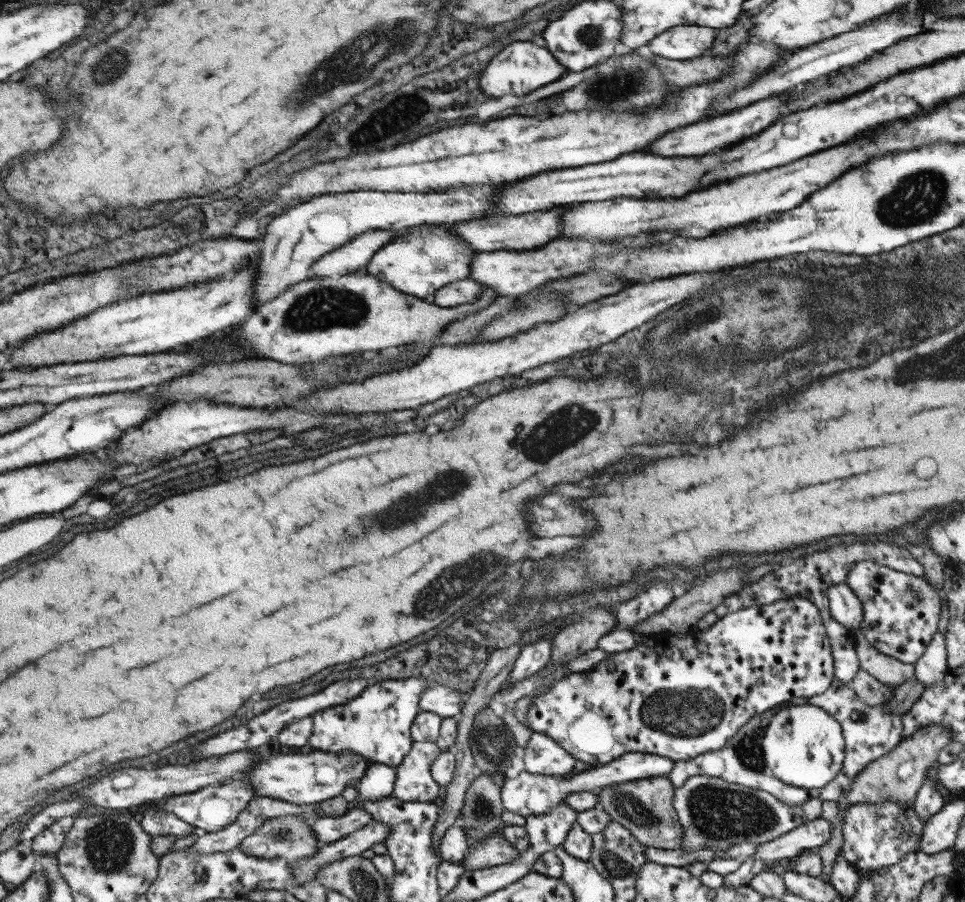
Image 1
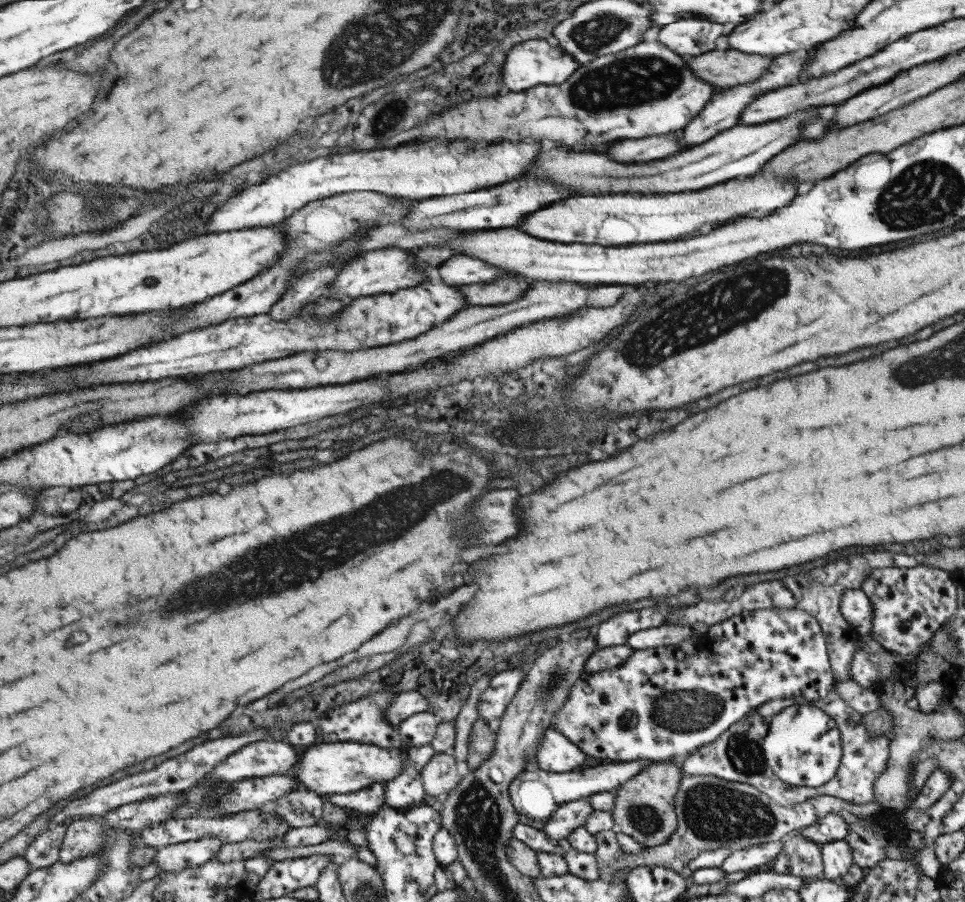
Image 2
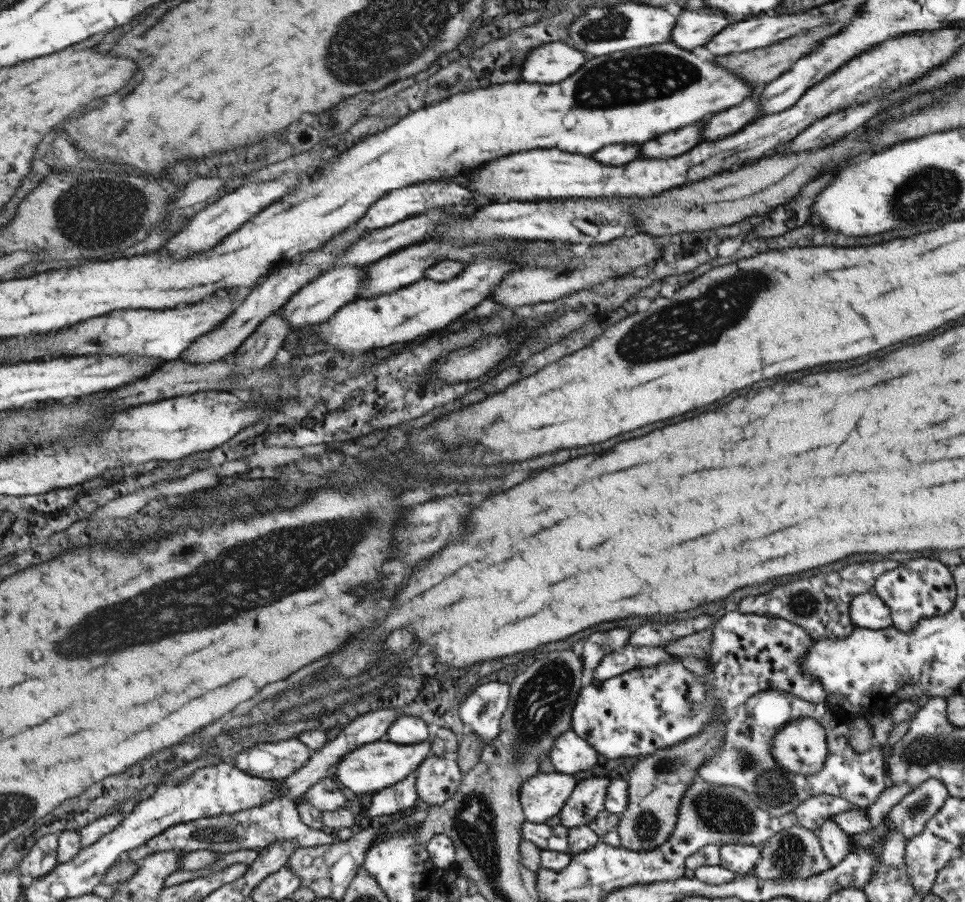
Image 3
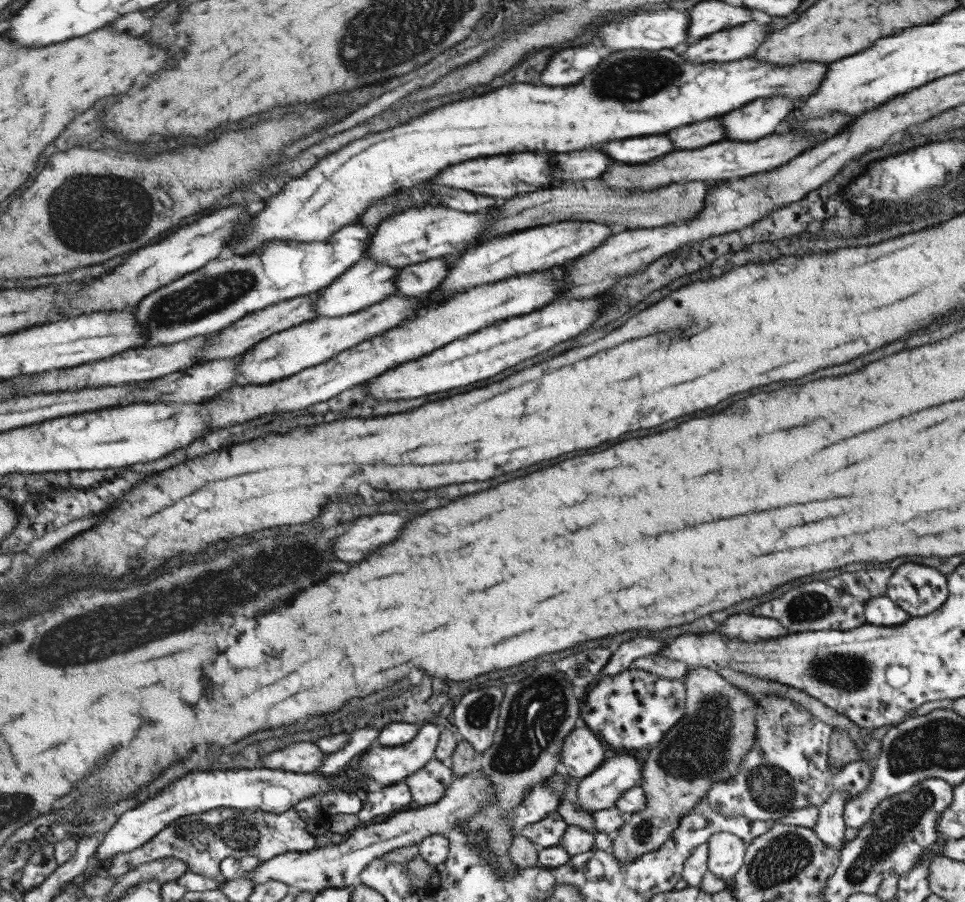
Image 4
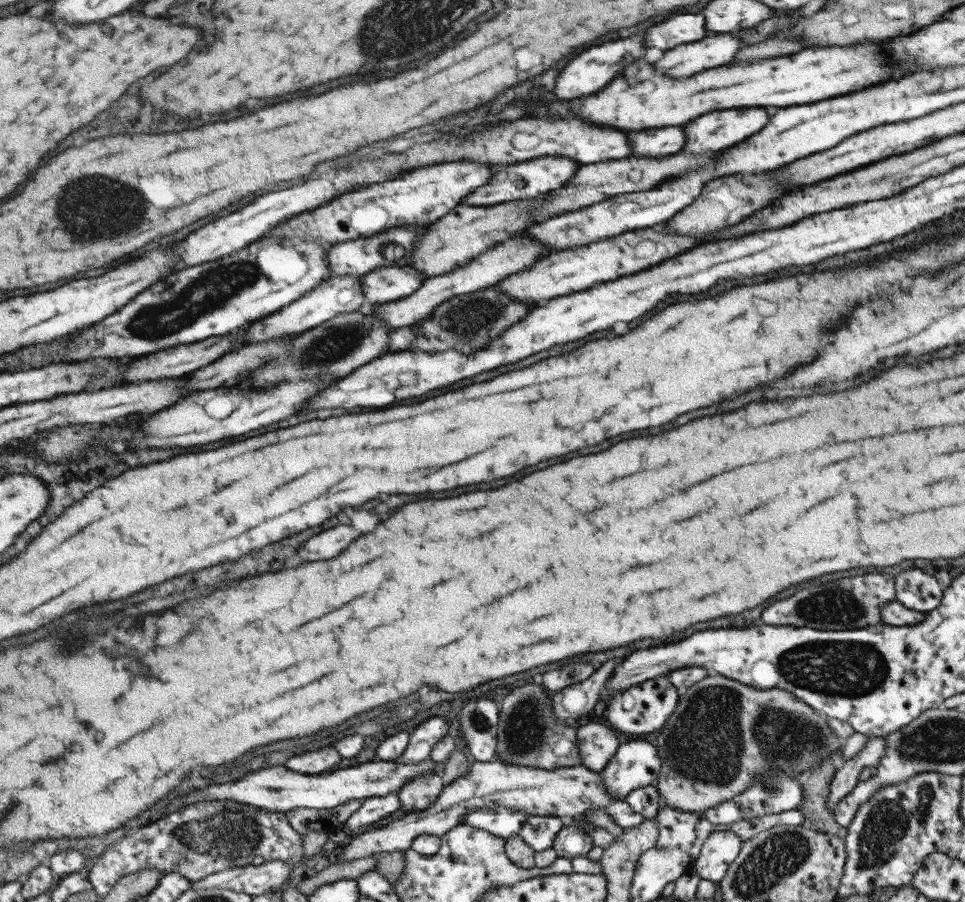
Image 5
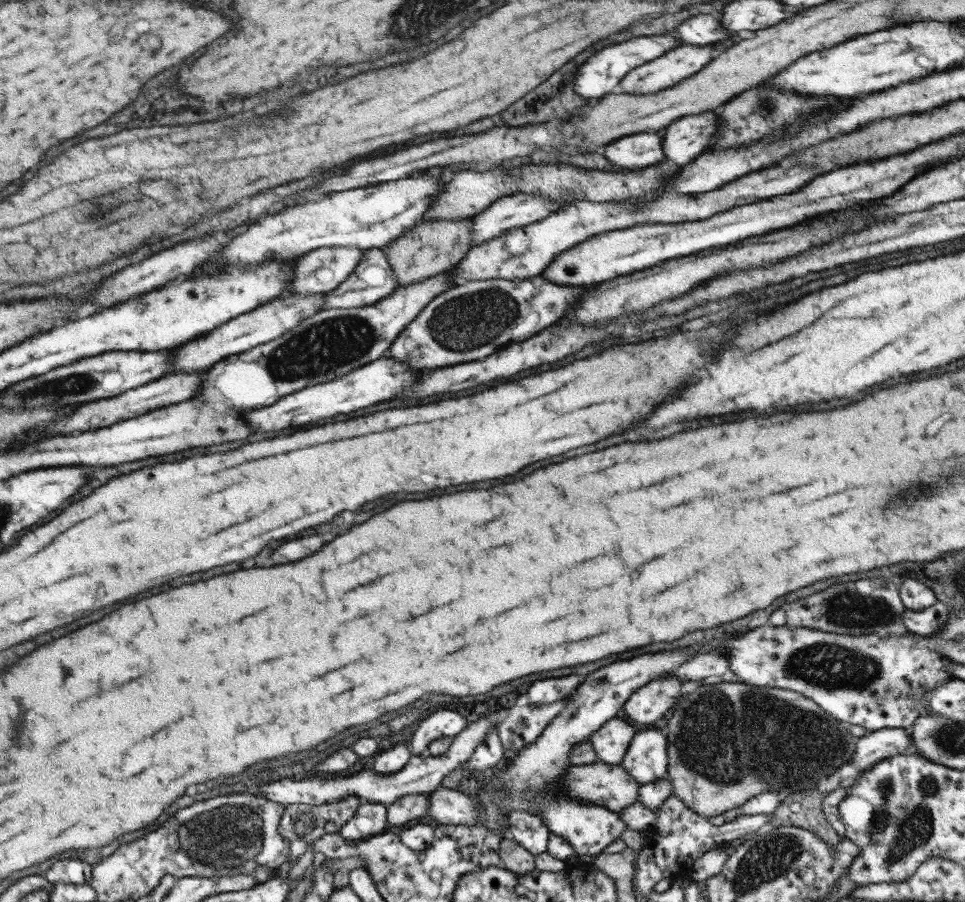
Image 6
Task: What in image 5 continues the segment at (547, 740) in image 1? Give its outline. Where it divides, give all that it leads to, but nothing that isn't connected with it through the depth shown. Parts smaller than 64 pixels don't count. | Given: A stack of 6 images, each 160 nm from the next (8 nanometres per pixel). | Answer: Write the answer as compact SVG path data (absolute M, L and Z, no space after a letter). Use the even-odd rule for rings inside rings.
M595 718L576 724L578 753L582 760L579 766L591 772L603 770L620 745L618 736L609 725L598 723Z

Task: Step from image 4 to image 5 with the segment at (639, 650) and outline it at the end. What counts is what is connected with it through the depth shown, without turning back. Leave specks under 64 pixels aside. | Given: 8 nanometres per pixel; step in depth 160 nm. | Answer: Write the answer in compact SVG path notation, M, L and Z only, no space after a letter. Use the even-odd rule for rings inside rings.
M609 660L597 668L589 678L583 682L571 684L559 692L552 693L550 706L557 718L570 722L579 721L597 709L598 694L605 681L609 678L613 667L619 660Z

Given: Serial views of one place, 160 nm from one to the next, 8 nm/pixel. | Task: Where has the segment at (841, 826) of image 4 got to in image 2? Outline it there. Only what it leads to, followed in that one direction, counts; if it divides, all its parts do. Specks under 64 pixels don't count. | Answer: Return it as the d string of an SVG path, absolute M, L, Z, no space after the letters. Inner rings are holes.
M843 840L826 842L820 846L825 879L839 884L840 876L853 864L849 845Z

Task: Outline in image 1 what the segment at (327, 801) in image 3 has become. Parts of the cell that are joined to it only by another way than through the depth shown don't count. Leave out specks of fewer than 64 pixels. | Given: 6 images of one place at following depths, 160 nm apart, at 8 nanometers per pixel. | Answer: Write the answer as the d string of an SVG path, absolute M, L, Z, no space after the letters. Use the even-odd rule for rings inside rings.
M379 763L371 764L365 769L363 777L356 784L358 790L356 803L361 800L380 800L391 795L394 782L394 767Z

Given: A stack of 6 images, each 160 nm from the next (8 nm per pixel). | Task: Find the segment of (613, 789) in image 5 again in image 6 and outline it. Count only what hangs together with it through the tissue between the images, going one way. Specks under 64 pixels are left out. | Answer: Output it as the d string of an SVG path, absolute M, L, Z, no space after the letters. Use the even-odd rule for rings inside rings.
M641 728L635 733L631 739L619 766L623 768L623 772L627 772L629 776L635 779L637 784L657 781L667 778L667 739L661 730L649 730L649 728Z

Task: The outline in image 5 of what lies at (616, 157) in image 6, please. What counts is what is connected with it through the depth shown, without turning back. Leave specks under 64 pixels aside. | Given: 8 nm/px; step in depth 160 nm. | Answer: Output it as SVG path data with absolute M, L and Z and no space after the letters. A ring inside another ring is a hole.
M655 128L643 132L627 132L627 140L631 142L631 156L647 158L663 158L675 154L685 144L681 128Z

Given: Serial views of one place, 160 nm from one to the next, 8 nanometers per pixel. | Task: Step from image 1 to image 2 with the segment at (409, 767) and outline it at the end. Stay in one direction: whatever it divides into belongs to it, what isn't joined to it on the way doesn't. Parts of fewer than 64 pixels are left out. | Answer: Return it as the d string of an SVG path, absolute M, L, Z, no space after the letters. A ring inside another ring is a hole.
M425 744L419 747L408 746L402 753L406 759L401 773L384 784L382 804L395 809L421 802L421 798L425 796L421 784L421 770L436 752L431 746Z

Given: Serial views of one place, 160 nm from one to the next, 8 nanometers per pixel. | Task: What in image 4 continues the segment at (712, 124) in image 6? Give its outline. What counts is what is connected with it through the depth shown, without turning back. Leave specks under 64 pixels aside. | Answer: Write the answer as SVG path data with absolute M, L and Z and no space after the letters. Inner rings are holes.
M788 96L758 98L718 119L723 130L726 130L726 141L758 141L780 131L794 107L793 100Z

